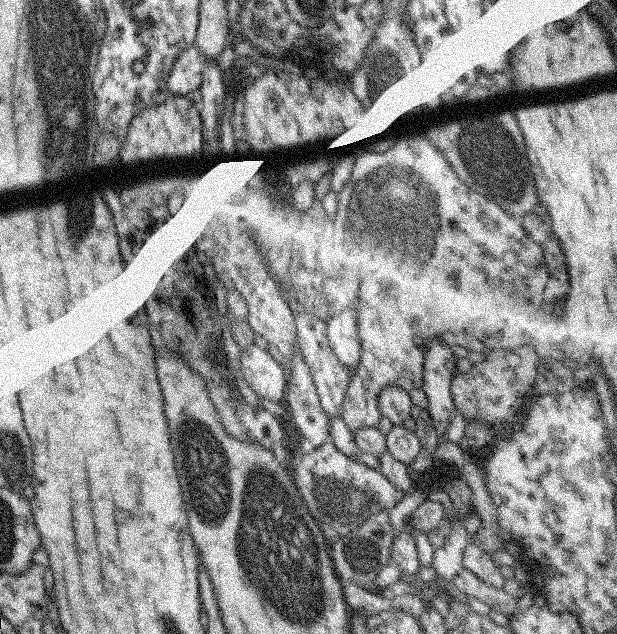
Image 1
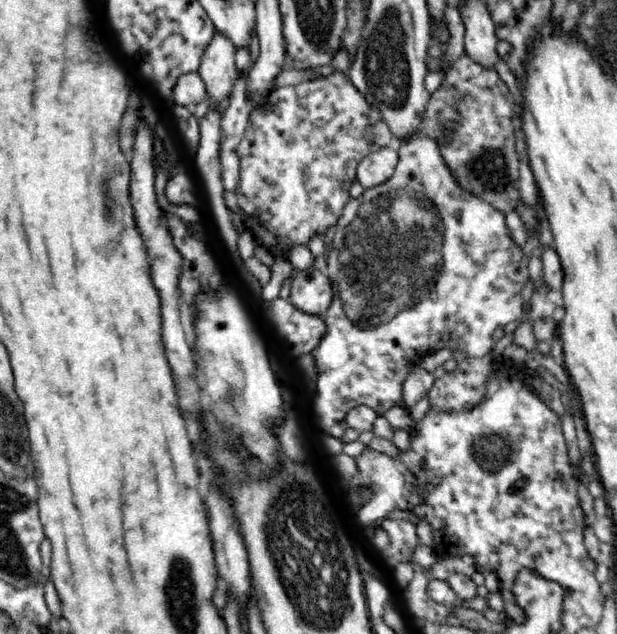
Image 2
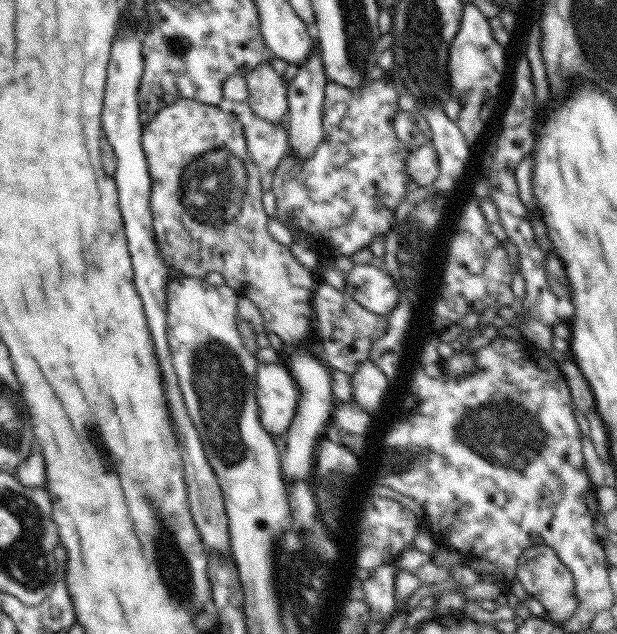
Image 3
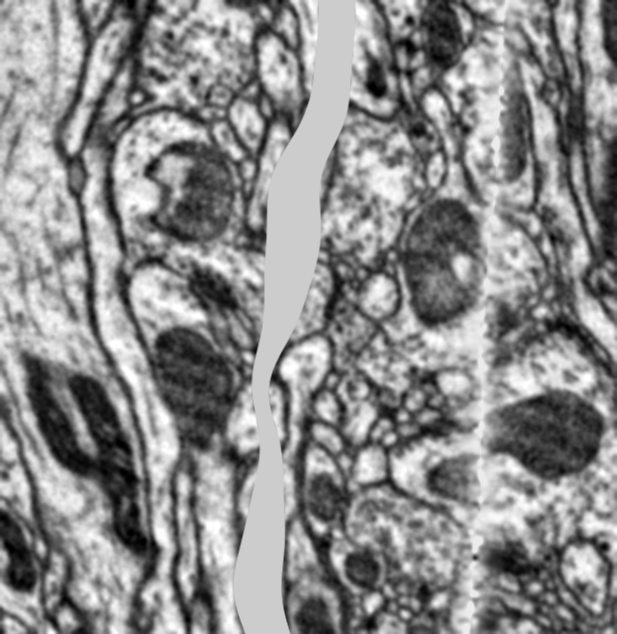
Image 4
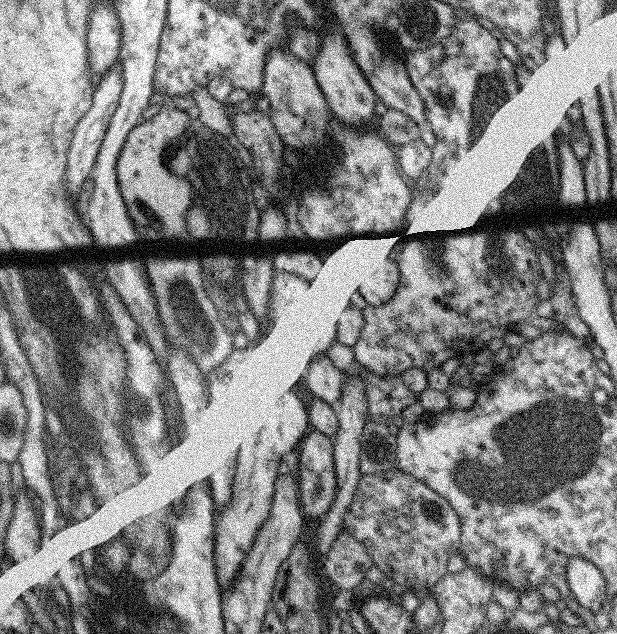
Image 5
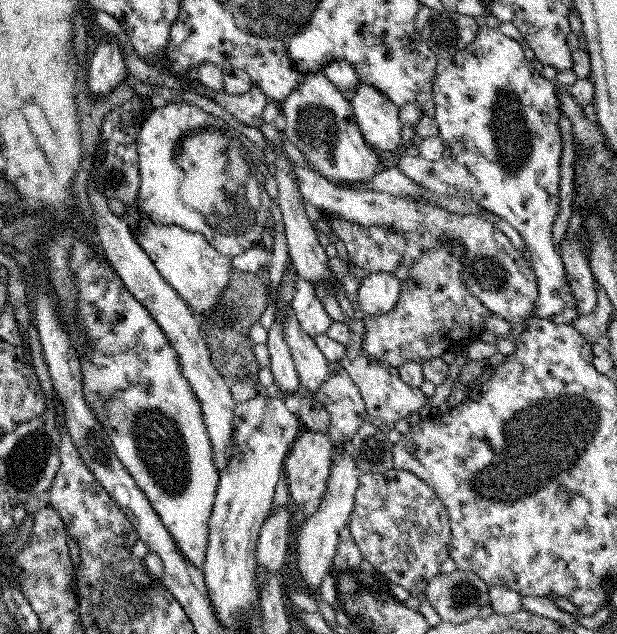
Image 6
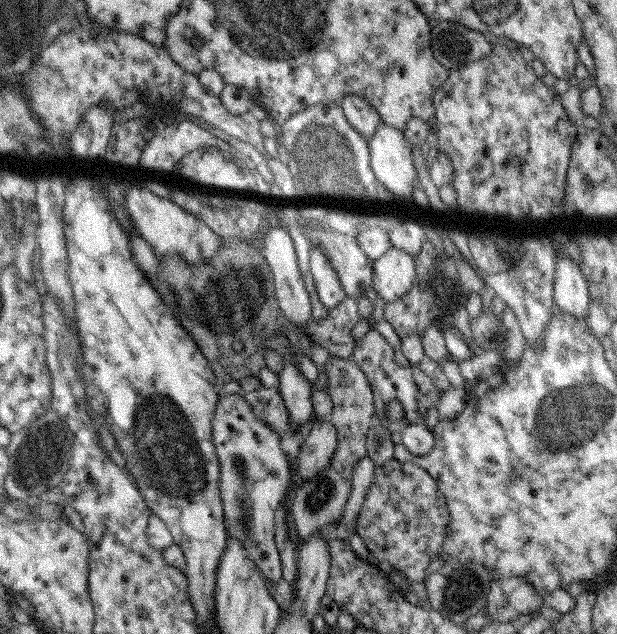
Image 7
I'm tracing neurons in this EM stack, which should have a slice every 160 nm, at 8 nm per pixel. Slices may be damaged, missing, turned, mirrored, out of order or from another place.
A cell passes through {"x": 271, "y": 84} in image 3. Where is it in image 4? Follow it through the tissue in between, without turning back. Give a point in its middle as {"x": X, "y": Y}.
{"x": 243, "y": 114}

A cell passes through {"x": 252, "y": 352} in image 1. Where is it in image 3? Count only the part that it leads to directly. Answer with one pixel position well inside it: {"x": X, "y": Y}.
{"x": 278, "y": 399}

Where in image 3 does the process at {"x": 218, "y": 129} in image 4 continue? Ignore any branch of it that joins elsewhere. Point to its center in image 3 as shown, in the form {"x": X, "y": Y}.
{"x": 268, "y": 143}

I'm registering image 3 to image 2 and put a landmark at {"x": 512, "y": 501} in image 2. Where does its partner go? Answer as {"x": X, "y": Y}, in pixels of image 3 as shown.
{"x": 516, "y": 483}

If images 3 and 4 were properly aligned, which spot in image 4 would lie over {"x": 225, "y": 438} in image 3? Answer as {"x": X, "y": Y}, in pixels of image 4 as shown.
{"x": 195, "y": 441}

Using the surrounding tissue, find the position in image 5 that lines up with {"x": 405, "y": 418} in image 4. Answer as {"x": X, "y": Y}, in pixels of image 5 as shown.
{"x": 401, "y": 407}

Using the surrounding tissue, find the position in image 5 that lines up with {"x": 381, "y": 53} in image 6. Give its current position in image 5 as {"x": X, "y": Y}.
{"x": 366, "y": 47}

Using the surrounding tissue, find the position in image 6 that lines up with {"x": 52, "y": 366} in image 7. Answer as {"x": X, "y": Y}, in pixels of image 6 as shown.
{"x": 51, "y": 376}

